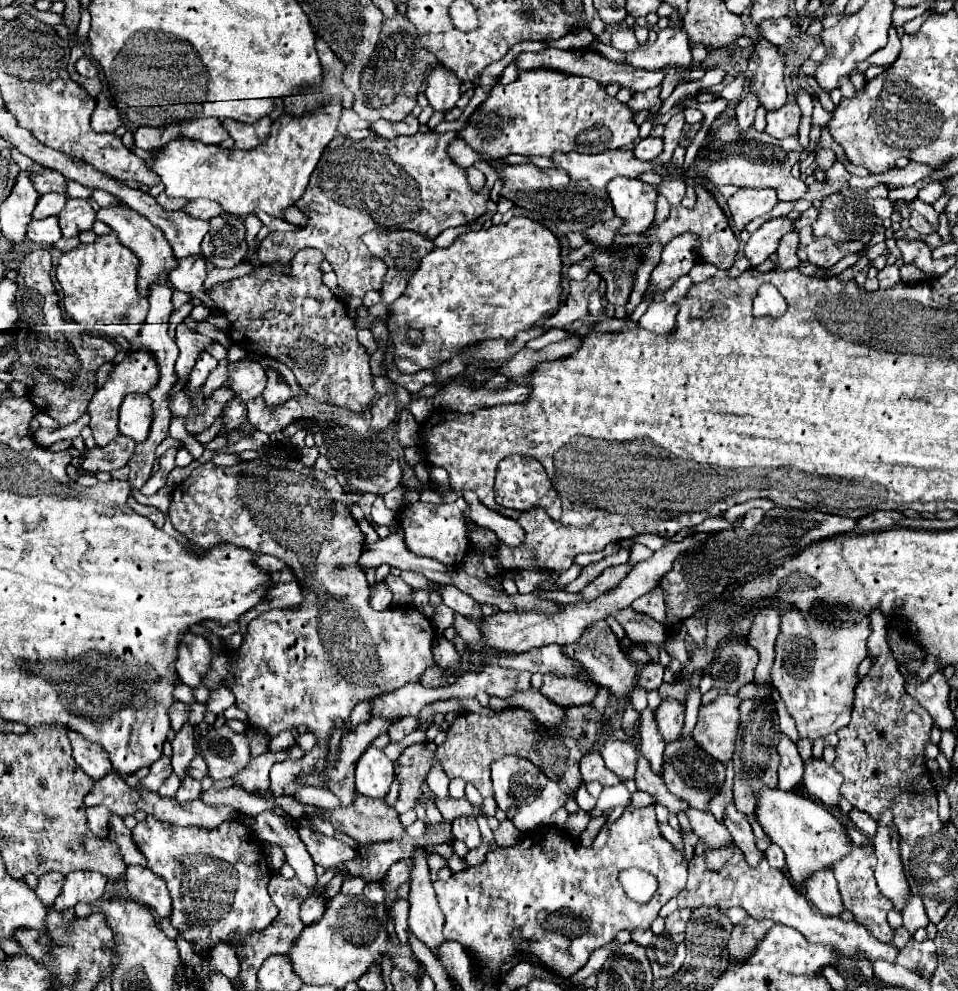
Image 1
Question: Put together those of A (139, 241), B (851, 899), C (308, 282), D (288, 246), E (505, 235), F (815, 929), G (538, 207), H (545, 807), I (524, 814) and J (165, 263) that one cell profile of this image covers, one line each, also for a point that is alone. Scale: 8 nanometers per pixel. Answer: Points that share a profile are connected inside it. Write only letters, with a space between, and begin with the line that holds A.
A J
B
C
D
E
F
G
H I

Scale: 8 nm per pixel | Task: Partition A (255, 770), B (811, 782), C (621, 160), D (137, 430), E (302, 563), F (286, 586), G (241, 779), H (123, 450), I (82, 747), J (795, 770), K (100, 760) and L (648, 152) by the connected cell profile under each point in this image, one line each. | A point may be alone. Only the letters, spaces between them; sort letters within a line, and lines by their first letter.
A G
B
C
D
E
F
H
I K
J
L

